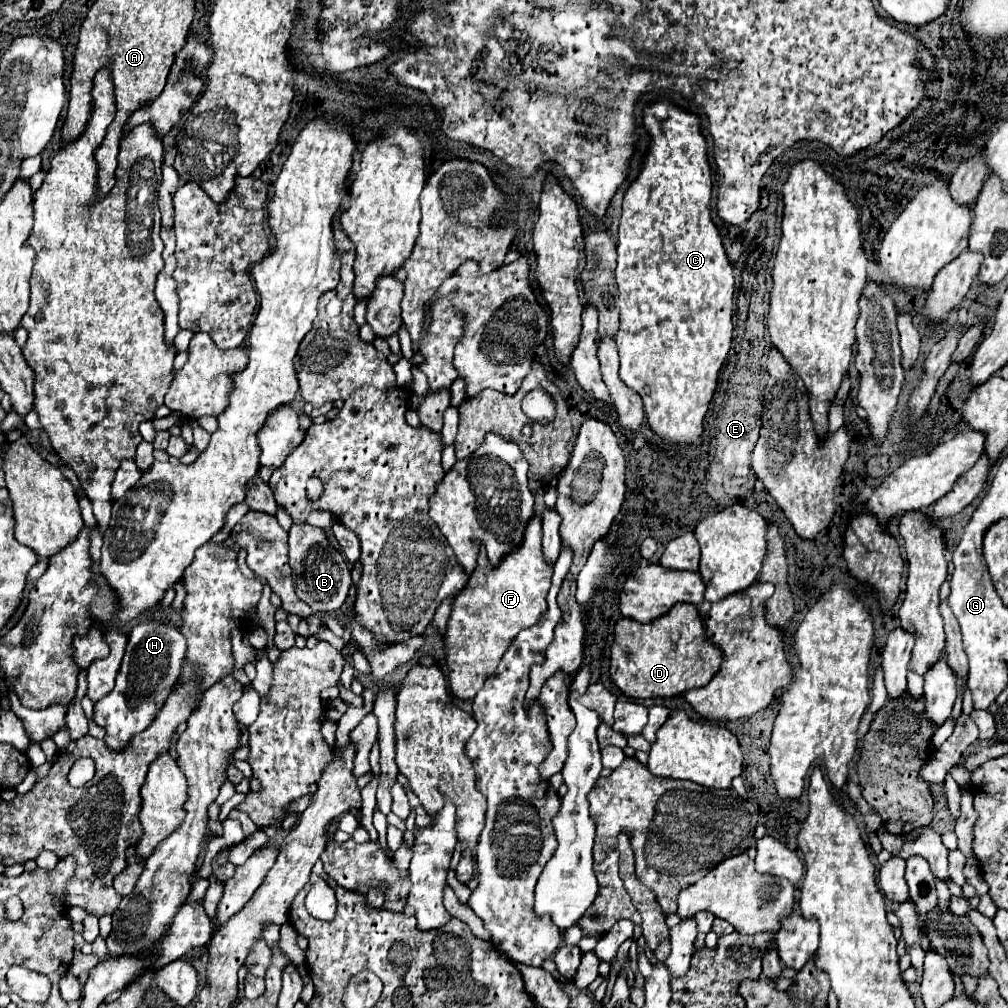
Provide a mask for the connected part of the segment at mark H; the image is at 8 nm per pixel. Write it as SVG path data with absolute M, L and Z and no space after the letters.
M141 621L133 627L121 669L115 679L115 689L101 697L93 707L93 721L107 731L103 739L107 747L117 751L119 747L125 747L135 733L151 725L155 713L161 709L161 703L167 699L179 679L185 651L187 641L177 625Z

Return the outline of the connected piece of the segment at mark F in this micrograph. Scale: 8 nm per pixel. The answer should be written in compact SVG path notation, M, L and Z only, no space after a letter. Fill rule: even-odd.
M533 515L523 531L523 543L507 553L499 565L491 565L485 547L481 547L477 569L467 587L457 595L445 633L449 687L459 699L473 699L485 679L495 673L503 653L515 635L541 621L547 611L547 593L551 587L553 565L543 557L541 517Z

